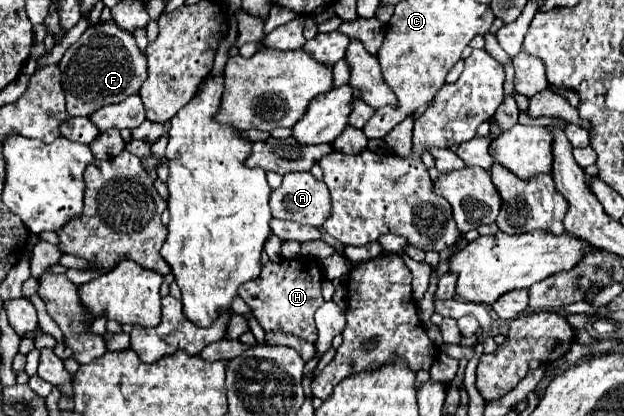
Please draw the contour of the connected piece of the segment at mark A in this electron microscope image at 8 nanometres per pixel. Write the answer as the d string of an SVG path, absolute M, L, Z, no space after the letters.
M291 171L283 183L271 191L271 211L277 219L289 219L319 227L331 211L329 189L309 171Z

